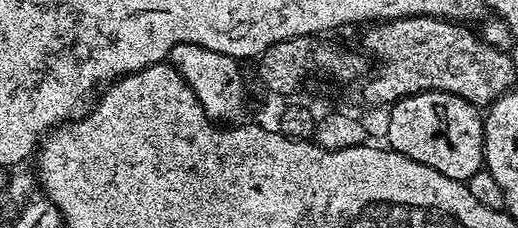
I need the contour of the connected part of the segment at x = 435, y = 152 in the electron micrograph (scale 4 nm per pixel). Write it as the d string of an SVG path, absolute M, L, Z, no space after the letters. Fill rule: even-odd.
M425 91L419 95L405 95L389 108L390 120L386 123L386 139L389 150L398 151L412 161L420 161L420 165L428 165L428 169L436 169L444 177L461 179L472 177L472 173L483 170L486 142L482 132L484 115L473 103L464 101L452 93L443 91Z

